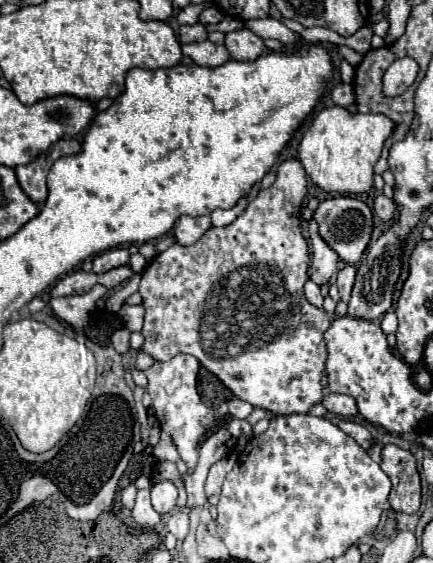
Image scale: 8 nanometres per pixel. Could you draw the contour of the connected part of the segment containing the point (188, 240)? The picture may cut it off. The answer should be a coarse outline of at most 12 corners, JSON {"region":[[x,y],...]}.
{"region":[[181,216],[175,224],[179,244],[195,244],[211,228],[209,216]]}

